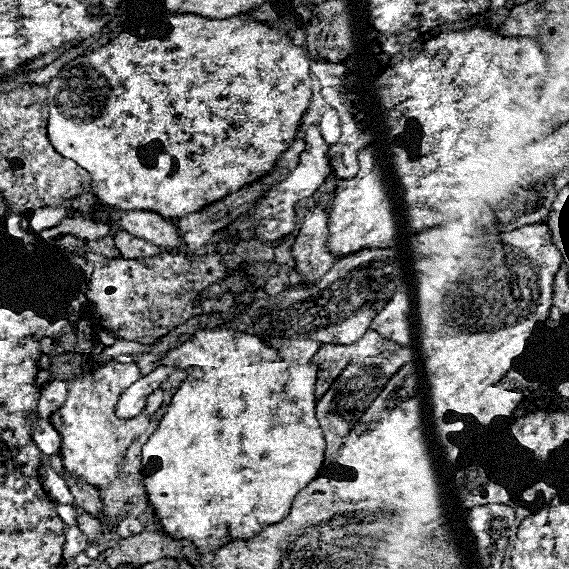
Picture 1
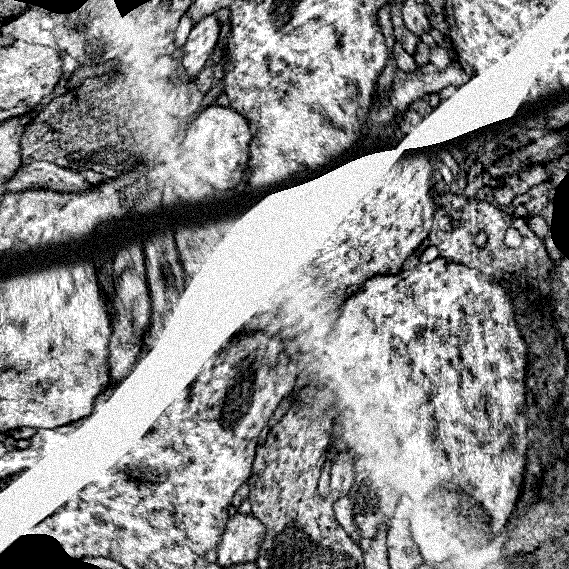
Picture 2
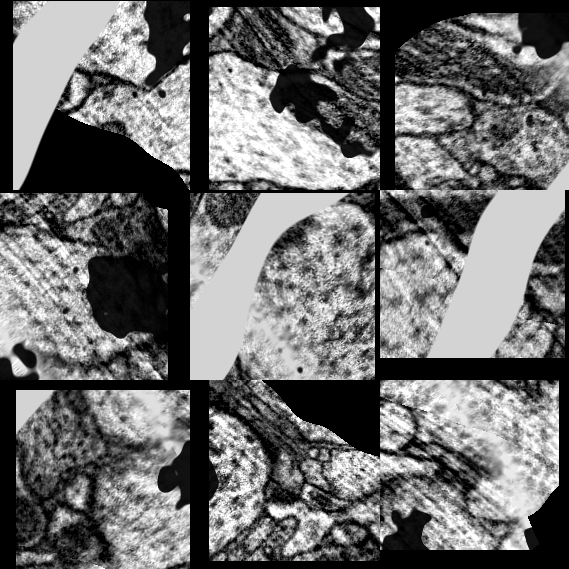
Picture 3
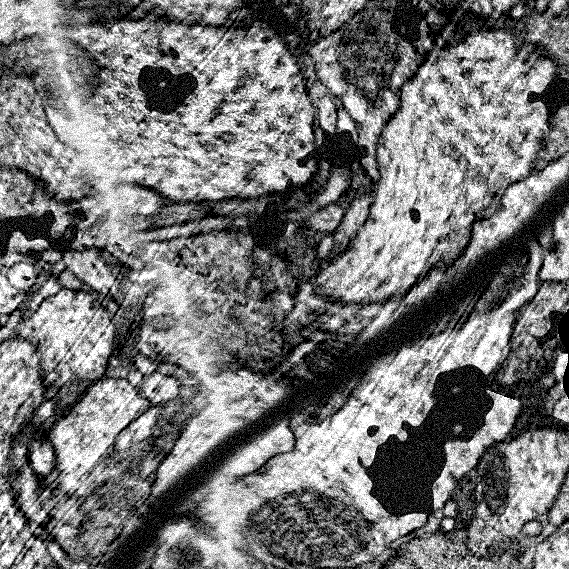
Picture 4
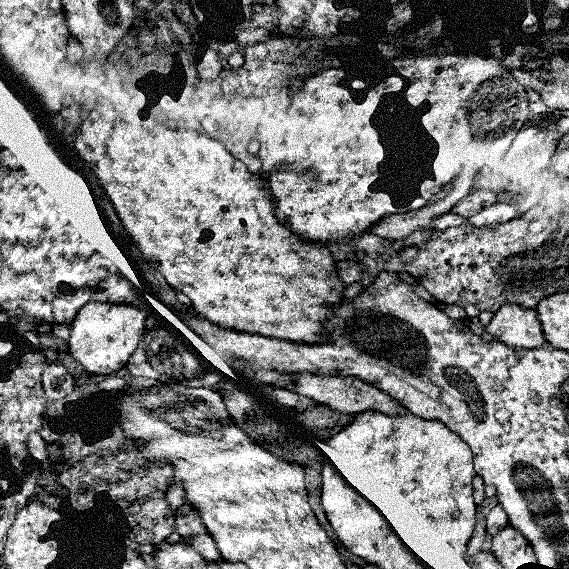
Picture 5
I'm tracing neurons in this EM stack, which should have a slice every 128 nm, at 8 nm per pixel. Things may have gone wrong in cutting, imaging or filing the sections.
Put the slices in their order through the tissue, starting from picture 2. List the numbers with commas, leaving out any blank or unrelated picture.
2, 5, 3, 4, 1

